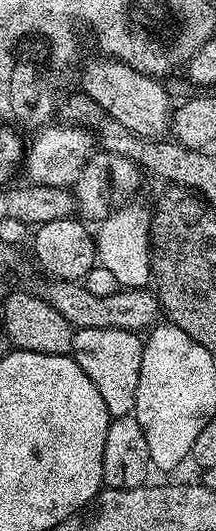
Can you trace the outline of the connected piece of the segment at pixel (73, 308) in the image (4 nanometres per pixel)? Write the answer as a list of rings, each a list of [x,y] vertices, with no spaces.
[[[50,280],[47,283],[47,286],[40,290],[41,297],[45,298],[48,304],[52,304],[52,308],[56,308],[56,312],[60,312],[60,316],[64,316],[64,320],[72,323],[75,330],[120,328],[121,330],[146,332],[160,318],[160,303],[157,297],[146,288],[119,288],[116,292],[112,292],[112,296],[95,296],[93,292],[88,292],[85,284],[78,282]]]

